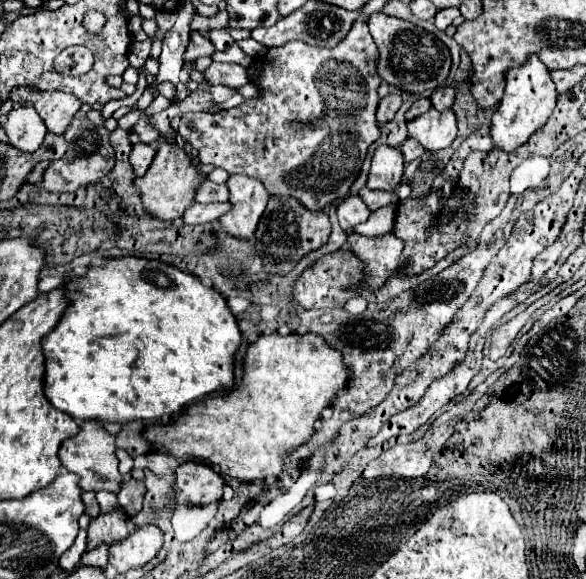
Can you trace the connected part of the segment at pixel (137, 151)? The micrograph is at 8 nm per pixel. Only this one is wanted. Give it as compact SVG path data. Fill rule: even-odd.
M138 142L138 144L132 146L132 150L130 150L130 164L132 164L136 176L146 174L148 166L150 166L152 160L154 160L154 154L156 154L156 150L154 150L152 144L142 144L142 142Z

